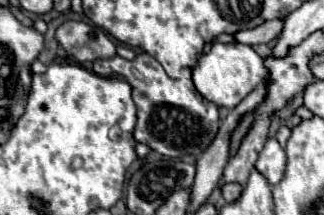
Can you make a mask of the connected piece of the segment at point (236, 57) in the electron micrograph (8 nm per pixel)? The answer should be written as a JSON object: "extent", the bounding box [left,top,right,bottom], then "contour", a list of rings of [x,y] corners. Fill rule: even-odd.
{"extent":[192,42,266,108],"contour":[[[214,42],[212,50],[208,54],[202,54],[198,64],[192,68],[194,72],[194,84],[196,90],[212,100],[216,106],[226,106],[226,108],[234,108],[238,106],[238,102],[242,102],[258,84],[264,82],[266,78],[266,68],[264,68],[264,60],[262,56],[258,56],[252,46],[246,44],[220,44]]]}

